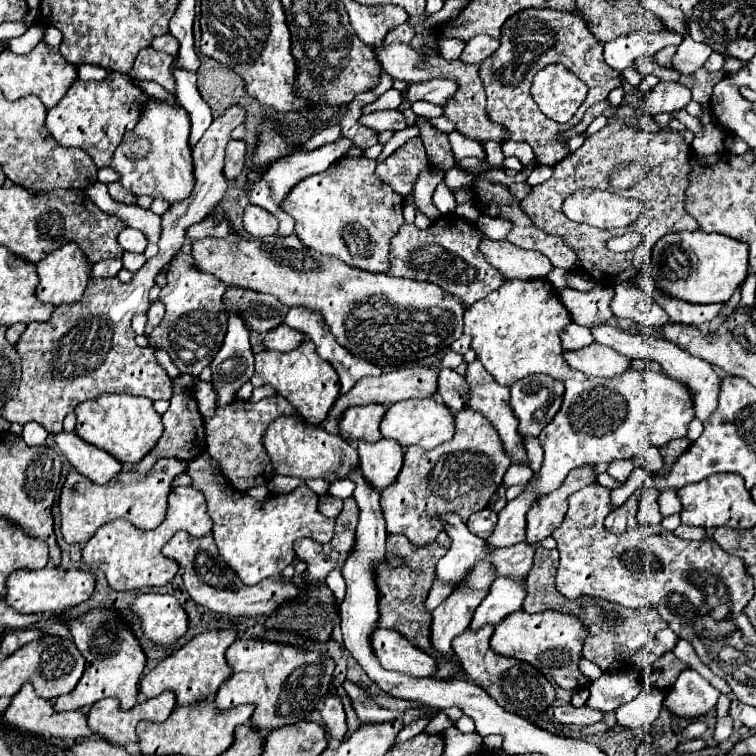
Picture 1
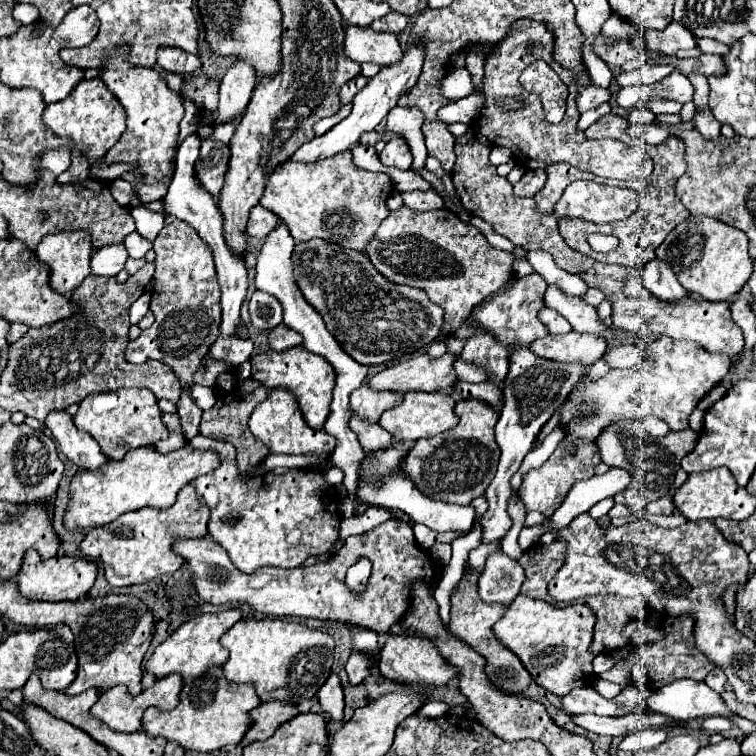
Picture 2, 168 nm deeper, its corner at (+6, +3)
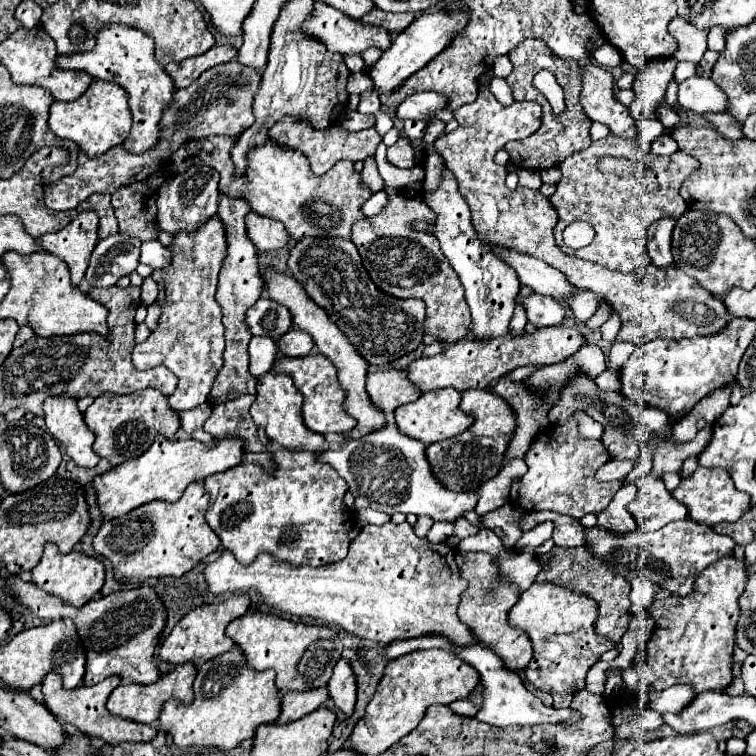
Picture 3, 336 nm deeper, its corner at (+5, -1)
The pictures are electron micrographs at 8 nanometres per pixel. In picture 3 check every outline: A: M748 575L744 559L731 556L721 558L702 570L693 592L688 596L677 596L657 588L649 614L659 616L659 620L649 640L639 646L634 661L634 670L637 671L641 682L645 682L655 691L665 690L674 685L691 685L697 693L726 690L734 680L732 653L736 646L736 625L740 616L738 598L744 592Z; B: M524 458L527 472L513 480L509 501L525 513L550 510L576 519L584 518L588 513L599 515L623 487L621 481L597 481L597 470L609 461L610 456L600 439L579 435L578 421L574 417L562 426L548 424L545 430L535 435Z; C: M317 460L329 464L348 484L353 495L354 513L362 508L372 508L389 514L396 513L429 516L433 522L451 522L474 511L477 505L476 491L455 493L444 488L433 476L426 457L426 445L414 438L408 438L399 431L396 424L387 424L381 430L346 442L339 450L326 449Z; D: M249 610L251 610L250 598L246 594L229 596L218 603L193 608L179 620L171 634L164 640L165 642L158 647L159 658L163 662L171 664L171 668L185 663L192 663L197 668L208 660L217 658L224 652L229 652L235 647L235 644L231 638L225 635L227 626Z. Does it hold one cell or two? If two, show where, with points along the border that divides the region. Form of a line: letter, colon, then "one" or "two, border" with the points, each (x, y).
A: one
B: one
C: one
D: one

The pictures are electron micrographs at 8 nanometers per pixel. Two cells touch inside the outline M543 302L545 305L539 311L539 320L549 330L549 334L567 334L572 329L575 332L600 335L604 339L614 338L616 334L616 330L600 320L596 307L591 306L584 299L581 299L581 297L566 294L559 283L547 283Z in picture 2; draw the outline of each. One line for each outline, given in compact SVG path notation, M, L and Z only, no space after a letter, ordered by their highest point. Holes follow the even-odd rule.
M547 283L543 302L566 318L575 332L596 334L604 339L614 338L616 334L616 330L600 320L596 307L581 297L566 294L559 283Z
M545 305L539 311L539 320L549 330L549 334L567 334L573 329L573 326L570 325L570 322L566 318L563 318L553 308L548 308Z

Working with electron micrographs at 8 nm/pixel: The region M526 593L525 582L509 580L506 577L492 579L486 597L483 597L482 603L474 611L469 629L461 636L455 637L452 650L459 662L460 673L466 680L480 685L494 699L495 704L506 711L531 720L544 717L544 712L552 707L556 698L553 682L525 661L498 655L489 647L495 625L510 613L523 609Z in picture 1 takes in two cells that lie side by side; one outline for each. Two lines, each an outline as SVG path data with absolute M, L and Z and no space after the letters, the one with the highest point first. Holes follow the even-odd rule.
M506 577L492 579L486 597L483 597L482 603L474 611L470 630L478 632L484 625L498 625L510 613L523 609L526 593L525 582L509 580Z
M484 625L478 632L469 628L461 636L455 637L452 650L459 662L461 675L471 683L480 685L494 699L495 704L506 711L529 720L544 717L544 712L552 707L556 698L553 682L525 661L494 653L489 647L494 629L495 626L491 625Z

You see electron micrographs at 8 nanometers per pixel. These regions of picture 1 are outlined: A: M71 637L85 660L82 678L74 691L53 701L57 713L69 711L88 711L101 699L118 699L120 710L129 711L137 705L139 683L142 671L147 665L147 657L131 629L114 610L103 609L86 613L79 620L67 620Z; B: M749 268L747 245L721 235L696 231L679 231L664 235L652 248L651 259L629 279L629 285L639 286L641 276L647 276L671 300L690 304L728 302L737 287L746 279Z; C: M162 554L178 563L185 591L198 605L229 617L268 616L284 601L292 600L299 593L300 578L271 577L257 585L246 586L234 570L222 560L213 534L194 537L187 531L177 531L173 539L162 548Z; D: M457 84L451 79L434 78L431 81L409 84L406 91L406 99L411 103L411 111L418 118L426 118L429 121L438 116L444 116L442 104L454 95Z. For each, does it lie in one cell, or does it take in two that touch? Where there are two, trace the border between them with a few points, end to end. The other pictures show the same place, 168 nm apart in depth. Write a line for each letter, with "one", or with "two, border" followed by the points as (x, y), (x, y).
A: one
B: one
C: one
D: two, border (411, 103), (420, 99), (441, 105)

